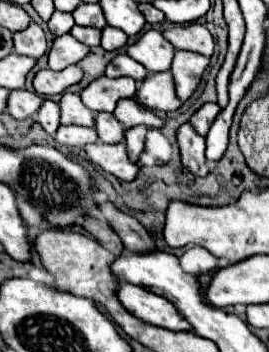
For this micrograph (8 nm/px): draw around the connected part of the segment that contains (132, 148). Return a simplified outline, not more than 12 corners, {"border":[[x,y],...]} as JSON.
{"border":[[147,128],[125,130],[125,146],[131,160],[141,154]]}

